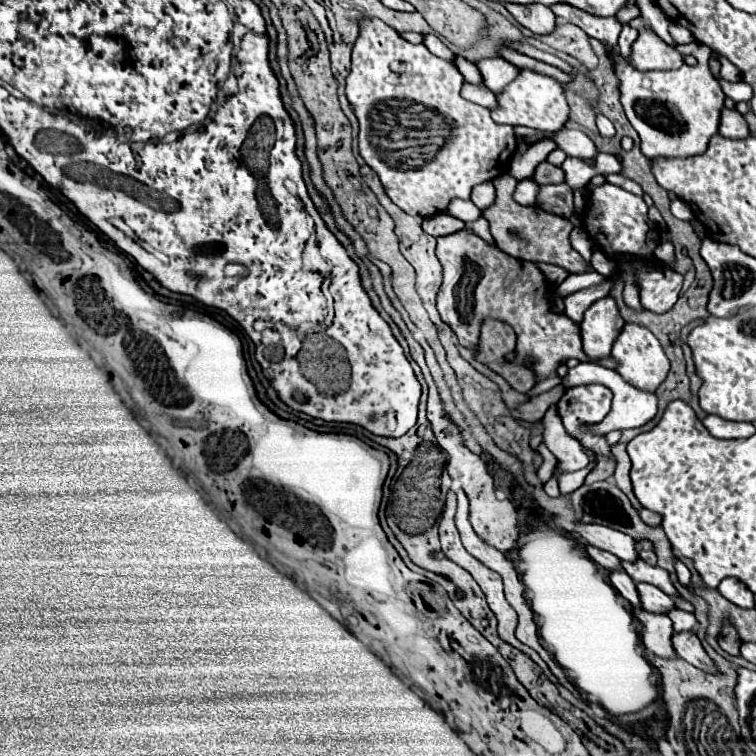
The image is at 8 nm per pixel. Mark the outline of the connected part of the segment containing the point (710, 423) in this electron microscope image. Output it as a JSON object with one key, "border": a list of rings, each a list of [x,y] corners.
{"border":[[[708,415],[704,419],[706,429],[718,437],[718,439],[738,439],[738,437],[750,437],[754,435],[754,425],[752,423],[734,423],[734,421],[727,421],[716,417],[716,415]]]}

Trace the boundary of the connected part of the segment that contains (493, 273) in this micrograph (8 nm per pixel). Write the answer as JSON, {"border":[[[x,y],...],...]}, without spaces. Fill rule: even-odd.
{"border":[[[460,229],[452,235],[438,237],[436,257],[442,261],[442,267],[444,267],[444,281],[442,281],[442,287],[440,287],[440,293],[438,293],[438,313],[440,313],[442,321],[448,323],[450,329],[458,335],[458,341],[460,341],[462,347],[478,351],[480,325],[486,317],[492,317],[492,319],[500,319],[500,321],[508,323],[514,329],[516,339],[518,339],[516,349],[514,349],[514,359],[506,361],[506,363],[528,367],[536,375],[536,381],[542,381],[542,379],[548,379],[550,375],[554,375],[558,365],[564,363],[570,357],[576,357],[580,361],[587,359],[587,361],[606,365],[608,369],[616,369],[617,362],[611,356],[606,359],[591,360],[584,355],[578,325],[570,317],[566,317],[564,313],[552,311],[550,299],[548,299],[550,297],[550,285],[548,285],[546,277],[542,275],[542,271],[536,263],[526,263],[526,261],[520,261],[520,259],[506,255],[496,245],[486,243],[482,237],[478,237],[470,229]],[[528,359],[532,359],[532,365],[526,365]]]}

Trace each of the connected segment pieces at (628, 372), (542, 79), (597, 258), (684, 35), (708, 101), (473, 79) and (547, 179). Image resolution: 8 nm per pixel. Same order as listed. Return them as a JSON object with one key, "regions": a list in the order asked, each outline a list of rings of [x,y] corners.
{"regions":[[[[626,323],[614,341],[614,353],[620,353],[618,375],[640,391],[656,391],[668,375],[670,363],[658,339],[646,327]]],[[[522,69],[522,73],[512,83],[508,83],[504,93],[498,97],[498,103],[500,107],[492,111],[492,119],[496,123],[526,125],[542,131],[558,131],[568,121],[568,105],[564,99],[562,85],[552,77],[534,73],[530,69]]],[[[596,250],[592,253],[591,261],[592,268],[605,278],[609,278],[612,275],[617,275],[617,265],[614,260],[604,254],[601,250]]],[[[670,23],[670,35],[672,35],[672,39],[676,43],[690,43],[690,41],[694,41],[692,33],[686,27],[678,25],[678,23]]],[[[690,43],[698,59],[696,67],[682,65],[676,71],[636,71],[618,51],[606,51],[608,59],[614,63],[614,71],[620,79],[620,93],[626,117],[640,135],[640,149],[648,159],[672,159],[672,157],[690,157],[704,151],[708,139],[718,133],[720,111],[724,107],[724,91],[718,79],[710,73],[708,59],[710,49],[702,43]]],[[[456,57],[456,67],[460,69],[460,73],[464,75],[464,79],[466,79],[468,83],[478,85],[478,87],[484,87],[484,79],[482,79],[482,75],[480,75],[480,71],[478,71],[478,67],[476,67],[474,63],[468,63],[466,59]]],[[[542,161],[536,171],[534,171],[534,179],[540,183],[540,185],[548,185],[548,183],[564,183],[564,171],[562,167],[556,167],[556,165],[550,165],[548,161]]]]}

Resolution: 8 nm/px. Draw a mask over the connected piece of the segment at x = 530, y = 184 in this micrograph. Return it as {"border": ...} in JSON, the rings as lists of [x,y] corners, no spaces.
{"border":[[[524,179],[524,181],[518,181],[516,185],[516,191],[514,191],[514,199],[516,203],[522,203],[522,205],[532,205],[536,203],[536,195],[540,191],[540,185],[534,183],[534,179]]]}

